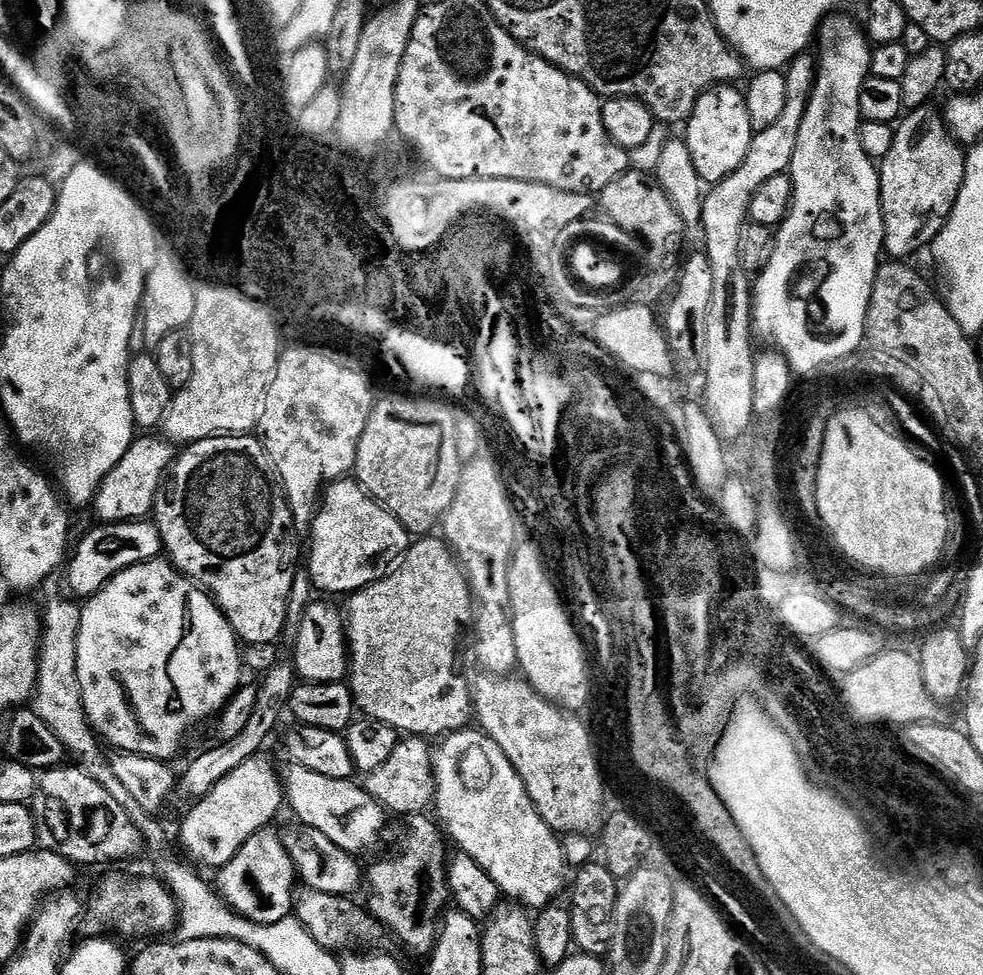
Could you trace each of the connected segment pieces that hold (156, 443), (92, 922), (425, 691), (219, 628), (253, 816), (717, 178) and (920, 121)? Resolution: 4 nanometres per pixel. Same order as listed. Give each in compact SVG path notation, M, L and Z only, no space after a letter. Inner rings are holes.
M159 435L141 436L144 436L141 440L140 437L133 439L122 462L118 462L118 466L114 466L114 470L110 470L110 474L106 474L106 478L100 484L94 501L97 521L105 524L123 524L125 520L143 520L155 509L156 493L165 483L178 452L167 439Z
M108 876L100 884L100 889L86 904L87 935L100 938L105 933L113 937L125 936L128 940L140 940L143 936L160 938L163 932L177 927L178 905L168 885L152 876ZM104 928L108 932L104 932ZM113 932L113 933L112 933Z
M420 538L411 545L404 553L402 559L389 571L387 576L383 576L378 582L360 589L359 592L351 593L347 597L348 612L346 608L346 631L348 634L348 674L346 683L352 690L352 699L356 702L356 707L369 720L386 722L386 726L395 728L401 734L408 736L421 736L425 738L443 738L449 732L458 732L469 727L468 723L474 720L474 692L466 681L460 677L460 672L456 669L456 647L460 644L460 635L464 632L464 627L471 625L474 620L474 597L472 588L468 585L468 578L464 575L463 568L456 561L451 548L444 543L443 539L428 540L432 538Z
M167 559L147 560L145 564L135 564L122 570L114 579L107 580L93 596L83 601L80 613L82 626L78 626L78 682L82 686L82 702L92 731L107 745L116 744L119 751L168 762L179 750L182 738L190 727L208 719L214 713L217 715L227 707L232 697L232 689L237 687L235 684L239 682L240 672L242 673L242 648L237 641L236 631L232 629L216 601Z
M257 754L242 762L238 770L230 770L230 774L226 774L226 778L222 778L222 782L210 790L210 794L199 797L193 804L196 805L180 824L183 855L201 869L219 870L227 866L230 858L238 854L238 850L253 834L273 823L271 820L279 814L280 807L285 807L286 788L275 766L264 754Z
M721 86L703 92L686 121L686 127L694 170L698 170L701 181L708 186L722 182L722 178L734 174L734 170L742 166L742 158L746 158L746 150L750 150L754 135L750 126L750 114L746 114L744 93L736 86Z
M932 106L913 108L899 121L894 134L894 146L890 146L890 154L886 154L878 168L880 205L884 215L884 249L887 255L891 255L891 259L906 260L918 250L927 249L936 235L943 230L962 190L965 159L965 149L952 139L943 115L937 109L935 112Z

